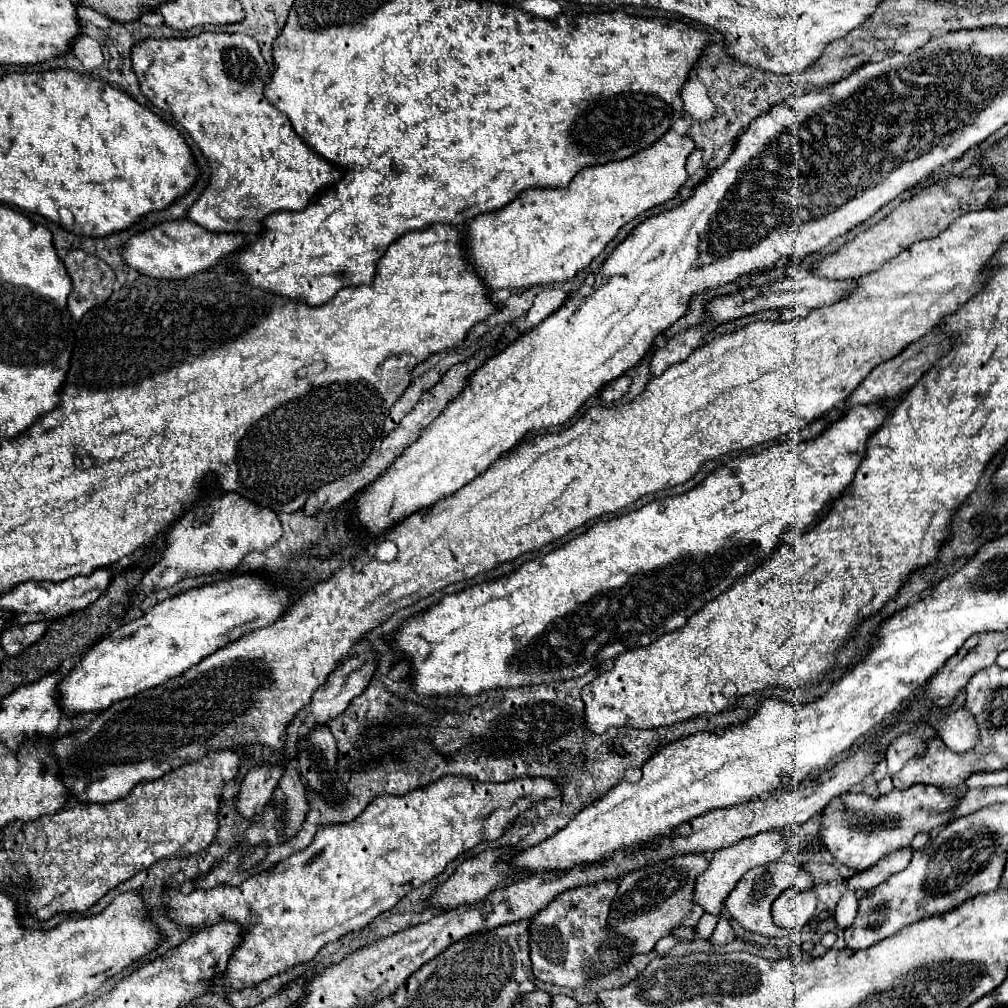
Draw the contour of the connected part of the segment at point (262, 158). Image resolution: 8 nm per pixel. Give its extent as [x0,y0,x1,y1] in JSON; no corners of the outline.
[133,32,341,242]

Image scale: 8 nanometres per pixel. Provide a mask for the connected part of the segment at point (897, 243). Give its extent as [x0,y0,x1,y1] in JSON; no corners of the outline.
[813,172,999,278]

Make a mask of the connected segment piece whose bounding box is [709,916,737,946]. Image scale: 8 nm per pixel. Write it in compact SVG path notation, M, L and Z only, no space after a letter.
M719 916L719 922L717 922L717 928L713 930L713 934L709 936L709 942L711 944L717 944L717 946L723 946L723 944L729 944L729 942L733 942L735 940L735 930L731 928L731 924L729 924L729 920L727 918L723 918L723 916Z

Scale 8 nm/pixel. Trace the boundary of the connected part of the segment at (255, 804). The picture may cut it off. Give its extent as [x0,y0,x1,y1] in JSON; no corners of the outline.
[237,764,285,818]

